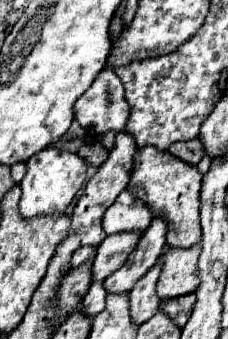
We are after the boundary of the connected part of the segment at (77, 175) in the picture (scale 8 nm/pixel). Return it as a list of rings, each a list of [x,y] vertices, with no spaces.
[[[45,148],[37,154],[33,154],[27,160],[27,174],[23,182],[19,184],[23,190],[19,210],[25,218],[31,216],[43,216],[43,214],[61,214],[71,204],[75,194],[85,184],[85,160],[69,150],[57,150],[57,148]]]

